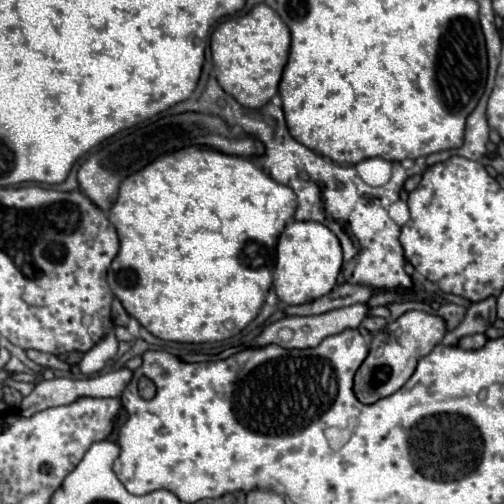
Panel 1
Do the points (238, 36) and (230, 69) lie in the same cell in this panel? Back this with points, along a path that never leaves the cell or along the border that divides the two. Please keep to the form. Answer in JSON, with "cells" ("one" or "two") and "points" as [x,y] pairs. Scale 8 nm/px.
{"cells":"one","points":[[254,56],[255,65],[248,72]]}

